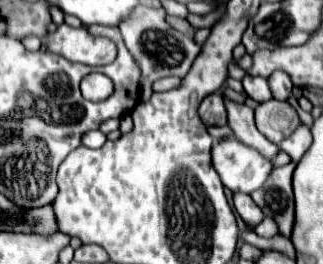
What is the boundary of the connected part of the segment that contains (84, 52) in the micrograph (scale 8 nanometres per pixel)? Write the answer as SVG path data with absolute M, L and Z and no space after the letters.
M61 24L45 38L45 44L51 52L71 62L81 62L89 66L109 64L117 56L117 46L109 38L91 36L85 24L81 28Z

